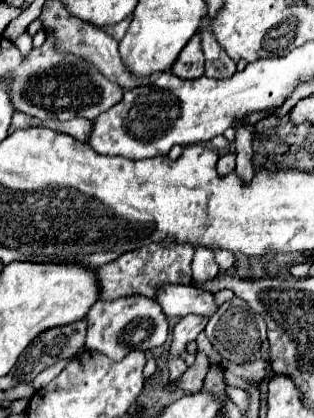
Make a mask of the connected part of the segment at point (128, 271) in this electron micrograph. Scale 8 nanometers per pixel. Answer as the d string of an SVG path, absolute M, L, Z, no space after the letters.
M150 243L146 247L134 249L130 253L120 255L120 259L102 265L96 269L96 281L98 281L98 299L120 299L130 295L144 295L154 297L154 291L158 285L164 283L190 283L192 281L192 263L194 249L188 245L174 243L172 247L160 247L158 243Z

